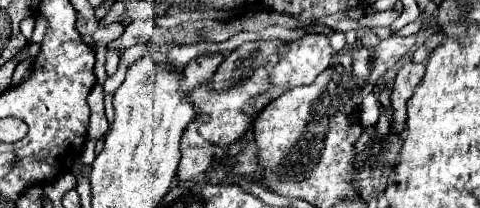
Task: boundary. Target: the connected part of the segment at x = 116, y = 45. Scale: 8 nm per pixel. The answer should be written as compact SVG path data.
M148 18L148 20L132 20L132 22L126 26L124 34L122 34L120 38L112 40L112 42L108 44L108 48L110 48L110 50L116 50L116 52L124 52L126 48L130 48L130 46L134 46L134 44L144 44L144 42L148 42L148 40L152 38L154 28L156 28L156 22L150 20L150 18Z

